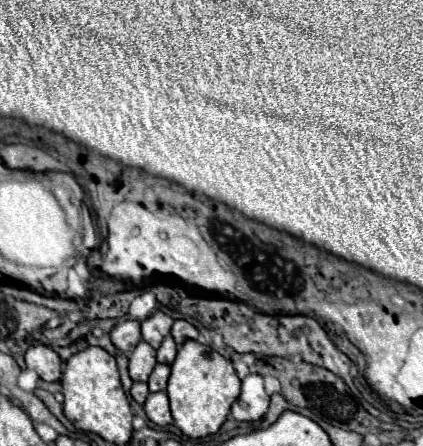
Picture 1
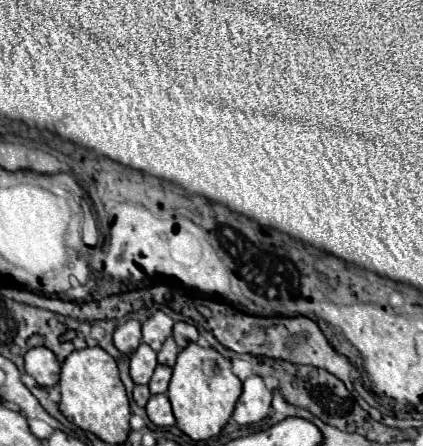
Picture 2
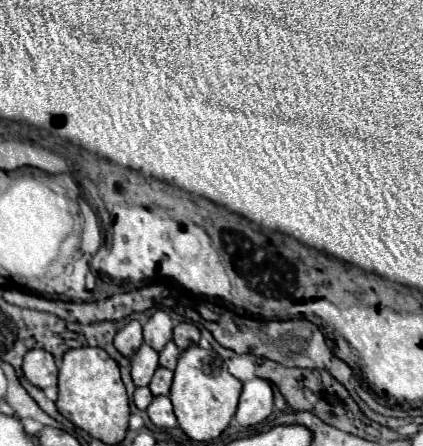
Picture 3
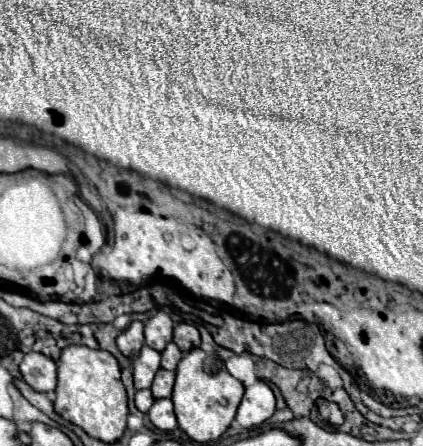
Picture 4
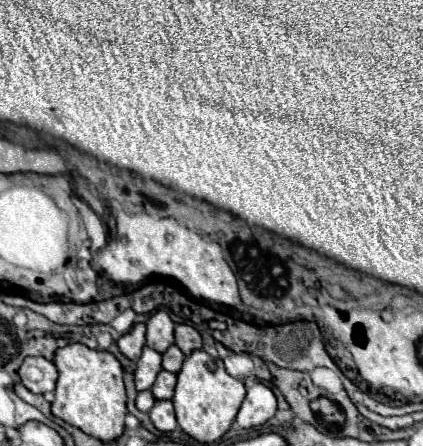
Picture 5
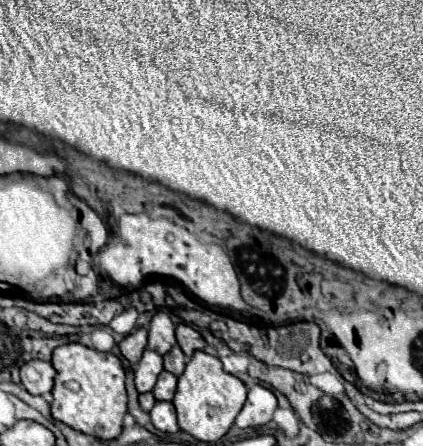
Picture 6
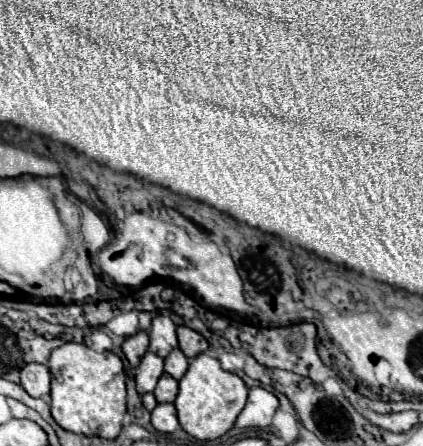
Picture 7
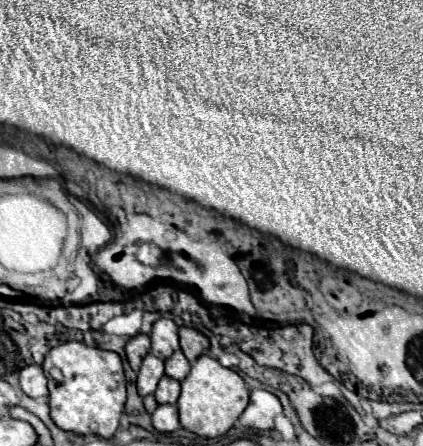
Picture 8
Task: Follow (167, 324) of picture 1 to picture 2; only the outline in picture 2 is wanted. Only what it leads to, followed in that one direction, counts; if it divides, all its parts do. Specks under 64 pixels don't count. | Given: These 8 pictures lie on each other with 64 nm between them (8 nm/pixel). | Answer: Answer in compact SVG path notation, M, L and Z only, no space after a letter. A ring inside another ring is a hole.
M154 312L144 324L142 324L142 340L152 348L152 350L160 350L164 340L168 336L172 336L172 318L166 316L164 312Z

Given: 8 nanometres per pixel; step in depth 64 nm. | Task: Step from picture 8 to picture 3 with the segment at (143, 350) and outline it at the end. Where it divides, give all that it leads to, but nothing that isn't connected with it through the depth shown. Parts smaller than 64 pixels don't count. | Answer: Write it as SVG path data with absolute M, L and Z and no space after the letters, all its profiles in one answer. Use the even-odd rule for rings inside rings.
M130 320L126 326L122 326L118 330L118 334L114 336L114 346L120 354L124 356L132 356L140 346L142 346L144 338L142 338L142 324L138 320Z

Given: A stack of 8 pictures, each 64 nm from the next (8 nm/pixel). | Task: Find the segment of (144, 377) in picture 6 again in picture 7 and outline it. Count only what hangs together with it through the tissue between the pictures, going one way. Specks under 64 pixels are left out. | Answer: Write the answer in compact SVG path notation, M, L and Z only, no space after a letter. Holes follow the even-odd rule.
M146 352L140 366L136 368L136 386L140 394L148 394L156 388L160 376L164 374L164 360L152 352Z

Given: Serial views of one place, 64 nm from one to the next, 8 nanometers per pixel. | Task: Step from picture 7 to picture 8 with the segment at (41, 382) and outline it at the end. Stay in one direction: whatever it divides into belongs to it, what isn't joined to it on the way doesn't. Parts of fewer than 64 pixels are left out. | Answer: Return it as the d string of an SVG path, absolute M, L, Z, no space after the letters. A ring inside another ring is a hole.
M28 366L20 372L20 388L30 398L46 398L48 396L48 380L40 366Z

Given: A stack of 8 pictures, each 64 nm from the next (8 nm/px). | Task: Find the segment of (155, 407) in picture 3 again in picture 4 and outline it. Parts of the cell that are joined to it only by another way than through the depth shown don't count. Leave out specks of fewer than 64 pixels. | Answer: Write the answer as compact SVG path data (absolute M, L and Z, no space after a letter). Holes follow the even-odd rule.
M170 398L154 400L154 404L152 404L150 412L148 412L148 418L150 418L150 422L152 422L156 428L160 428L160 430L174 430L174 428L178 426Z

